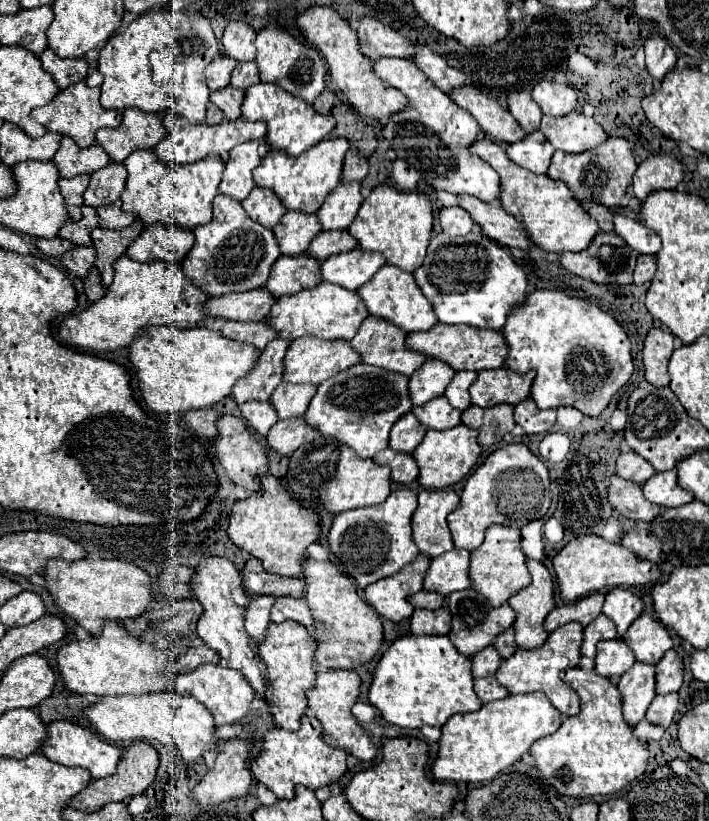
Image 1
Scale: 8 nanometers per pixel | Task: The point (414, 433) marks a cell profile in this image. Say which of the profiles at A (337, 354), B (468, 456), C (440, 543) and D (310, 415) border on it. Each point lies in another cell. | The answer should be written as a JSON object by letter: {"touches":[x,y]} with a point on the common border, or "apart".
{"A":"apart","B":{"touches":[420,441]},"C":"apart","D":{"touches":[392,425]}}

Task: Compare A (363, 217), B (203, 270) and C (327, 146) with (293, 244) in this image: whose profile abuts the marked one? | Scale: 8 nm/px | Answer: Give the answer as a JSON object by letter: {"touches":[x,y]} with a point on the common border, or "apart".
{"A":"apart","B":{"touches":[276,242]},"C":{"touches":[301,212]}}

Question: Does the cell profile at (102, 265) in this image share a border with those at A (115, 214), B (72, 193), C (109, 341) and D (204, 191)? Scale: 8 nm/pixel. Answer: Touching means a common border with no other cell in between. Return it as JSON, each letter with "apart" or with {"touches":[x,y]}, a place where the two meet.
{"A":{"touches":[116,229]},"B":"apart","C":{"touches":[113,270]},"D":{"touches":[141,221]}}

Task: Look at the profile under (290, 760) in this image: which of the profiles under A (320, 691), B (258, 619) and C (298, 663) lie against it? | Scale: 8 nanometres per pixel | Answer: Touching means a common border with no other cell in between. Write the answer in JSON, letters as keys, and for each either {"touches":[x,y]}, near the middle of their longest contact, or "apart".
{"A":{"touches":[323,738]},"B":"apart","C":{"touches":[294,729]}}

